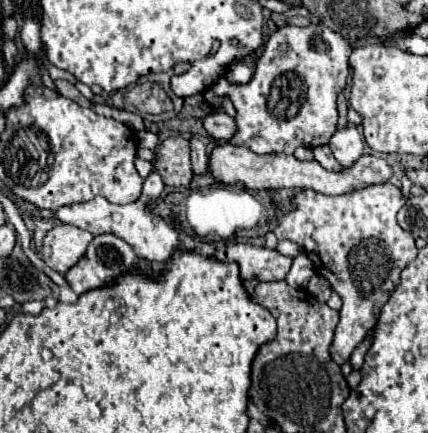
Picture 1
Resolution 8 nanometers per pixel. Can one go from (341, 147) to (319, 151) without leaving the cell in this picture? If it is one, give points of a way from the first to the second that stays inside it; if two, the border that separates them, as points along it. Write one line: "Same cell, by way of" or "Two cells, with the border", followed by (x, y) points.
Two cells, with the border (328, 145), (331, 148), (331, 152), (333, 152), (333, 156), (344, 167)

